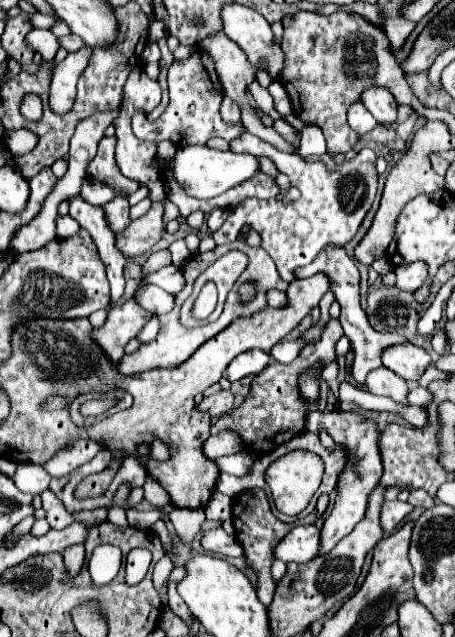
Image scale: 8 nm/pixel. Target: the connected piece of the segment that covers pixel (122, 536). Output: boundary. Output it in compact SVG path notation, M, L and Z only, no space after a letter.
M103 522L103 524L99 524L99 530L93 528L93 532L87 540L87 562L89 562L89 556L91 556L93 548L97 548L97 544L107 544L107 542L113 544L113 546L119 546L123 554L127 554L129 550L139 548L139 546L151 550L153 566L165 554L159 538L151 530L139 530L139 528L131 528L131 526L119 528L111 522Z

